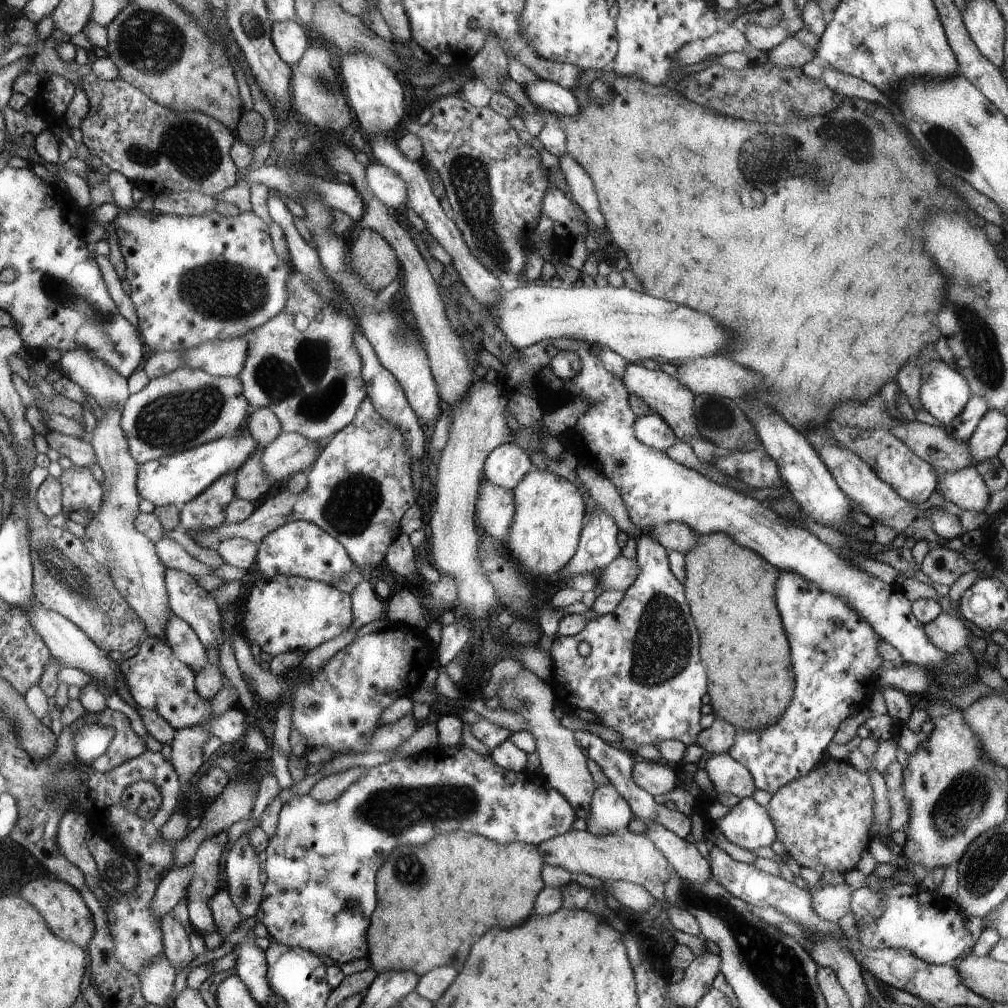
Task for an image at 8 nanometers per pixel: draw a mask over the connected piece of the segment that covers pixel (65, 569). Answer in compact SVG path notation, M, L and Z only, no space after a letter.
M30 504L30 556L33 562L34 602L53 615L65 616L79 626L98 648L106 652L128 652L138 646L144 634L144 622L117 589L110 571L73 533L50 524L39 508Z

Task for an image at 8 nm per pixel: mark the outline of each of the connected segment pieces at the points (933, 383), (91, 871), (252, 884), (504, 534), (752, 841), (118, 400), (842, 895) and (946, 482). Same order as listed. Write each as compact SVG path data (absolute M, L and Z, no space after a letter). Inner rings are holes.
M940 358L922 368L921 382L919 401L943 427L964 410L973 395L966 378Z
M66 810L58 822L56 844L60 854L77 866L85 876L86 884L100 902L106 900L106 892L100 886L99 870L88 846L86 833L91 829L91 818L82 810Z
M242 834L233 844L223 862L228 894L243 919L255 916L263 894L263 873L258 852Z
M482 479L478 488L477 514L474 514L480 533L504 542L510 534L515 510L513 490Z
M752 797L741 799L718 820L712 823L733 846L756 850L769 846L776 840L773 819L768 811Z
M74 348L60 358L60 370L63 374L81 386L83 392L91 396L97 404L106 410L112 404L124 406L131 395L127 378L84 348Z
M848 882L832 886L826 884L812 892L811 896L816 914L824 921L837 924L842 916L851 911L852 886Z
M974 465L954 472L938 473L938 494L963 511L984 512L991 490Z

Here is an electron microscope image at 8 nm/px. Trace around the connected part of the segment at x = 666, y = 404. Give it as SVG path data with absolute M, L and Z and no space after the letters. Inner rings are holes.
M628 363L626 374L622 376L621 381L625 384L629 394L636 394L638 398L644 398L648 402L651 412L656 412L662 416L662 420L670 426L678 440L692 446L692 450L700 462L714 464L714 456L722 451L714 446L710 440L706 440L698 430L696 395L692 390L688 390L686 386L682 386L682 382L678 382L676 377L672 377L660 369L650 370L637 363Z

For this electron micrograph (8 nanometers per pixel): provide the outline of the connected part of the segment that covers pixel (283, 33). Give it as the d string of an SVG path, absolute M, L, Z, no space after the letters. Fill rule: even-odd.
M294 20L274 21L272 39L278 54L291 66L302 58L308 46L306 28Z

